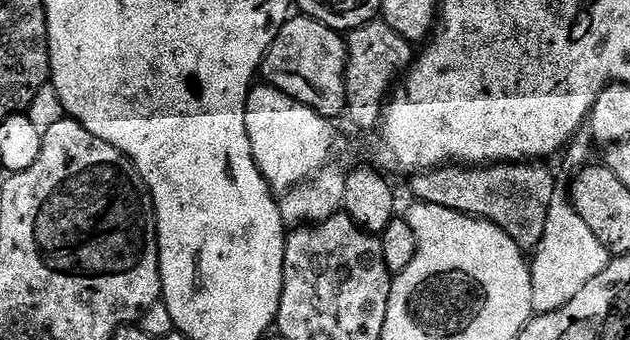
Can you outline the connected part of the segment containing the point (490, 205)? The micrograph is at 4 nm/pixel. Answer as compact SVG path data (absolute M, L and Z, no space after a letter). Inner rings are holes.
M491 164L486 168L440 168L414 175L411 190L420 202L484 218L502 228L524 248L539 245L545 232L549 208L557 193L555 178L543 166L535 164Z

